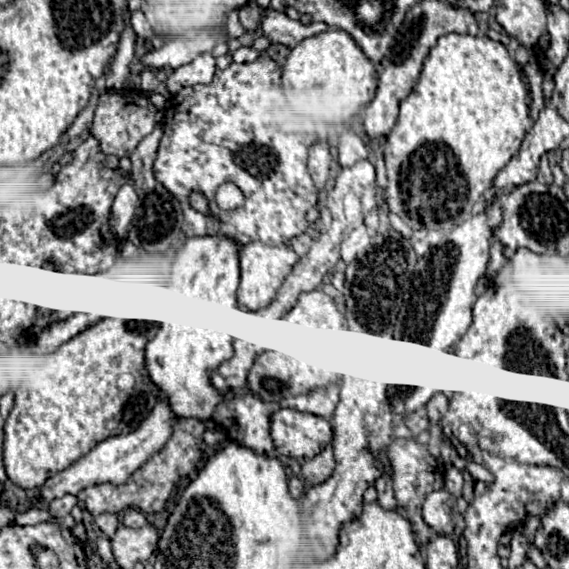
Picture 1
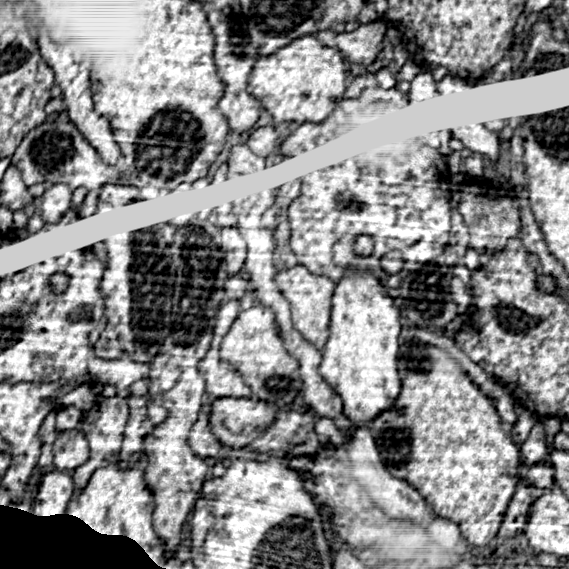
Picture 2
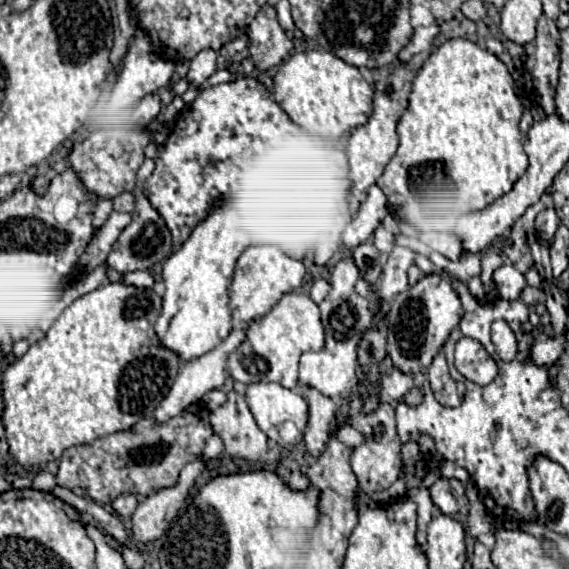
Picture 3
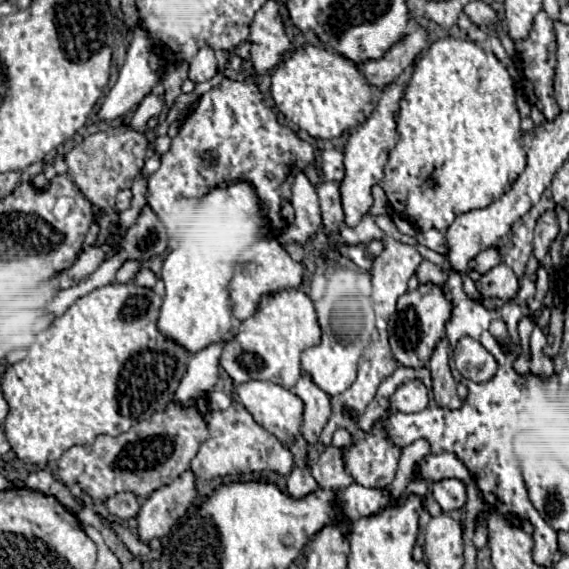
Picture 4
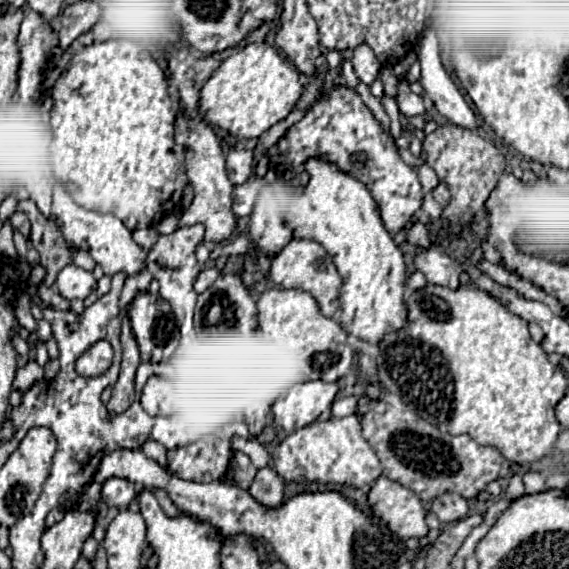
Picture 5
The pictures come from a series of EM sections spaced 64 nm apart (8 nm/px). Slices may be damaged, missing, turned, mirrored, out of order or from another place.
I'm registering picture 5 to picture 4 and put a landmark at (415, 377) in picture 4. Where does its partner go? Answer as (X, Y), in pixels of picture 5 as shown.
(153, 377)

